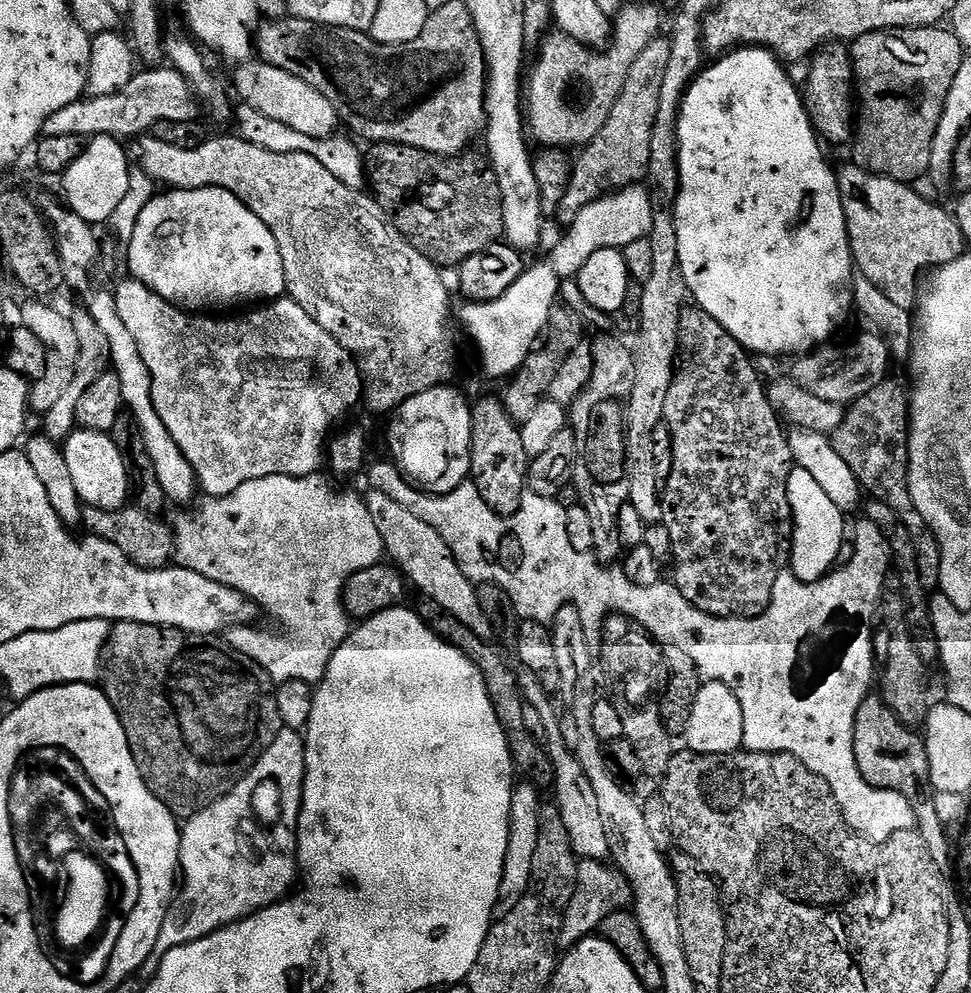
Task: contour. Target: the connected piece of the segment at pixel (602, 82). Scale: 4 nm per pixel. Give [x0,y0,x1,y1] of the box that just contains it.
[526,2,660,150]

